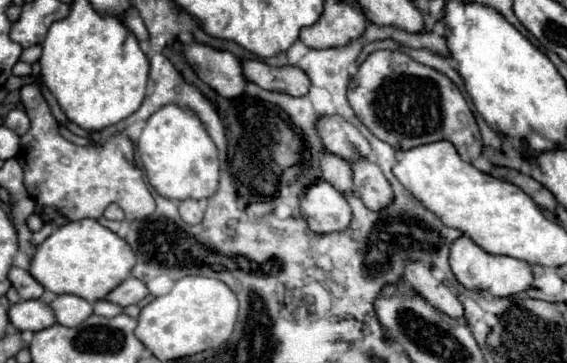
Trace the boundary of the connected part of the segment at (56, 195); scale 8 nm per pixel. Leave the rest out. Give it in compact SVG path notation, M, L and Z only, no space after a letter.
M28 83L20 89L20 101L32 121L32 127L26 135L22 135L22 149L20 149L20 155L18 159L20 161L26 161L22 163L22 169L24 169L24 185L26 185L26 191L28 195L36 201L38 205L38 211L42 207L54 207L58 209L62 215L68 217L68 221L78 221L78 219L100 219L104 209L110 205L110 203L116 203L118 207L122 207L122 211L126 213L126 219L146 219L152 211L154 211L154 199L142 179L142 171L134 165L134 147L132 147L132 141L124 135L124 133L118 133L118 135L112 135L106 143L102 145L94 145L94 147L78 147L70 141L66 141L62 135L60 135L60 127L56 123L56 119L52 117L52 111L50 111L50 105L48 101L42 97L40 93L40 87L36 83Z

